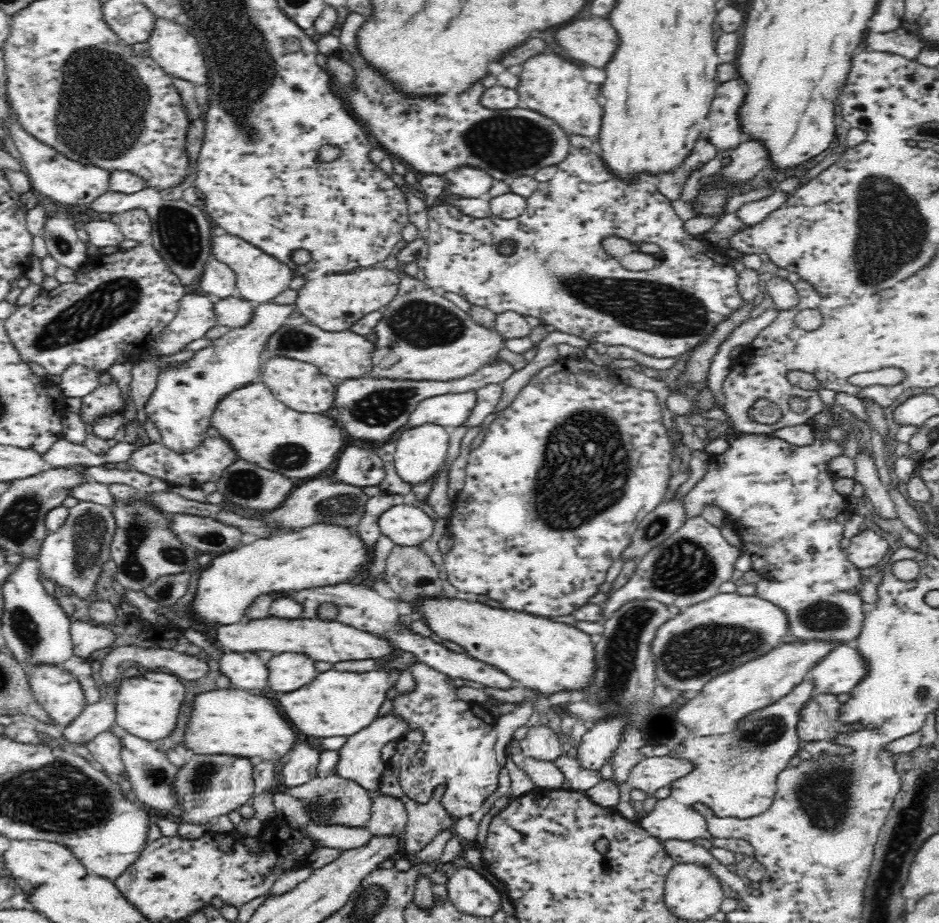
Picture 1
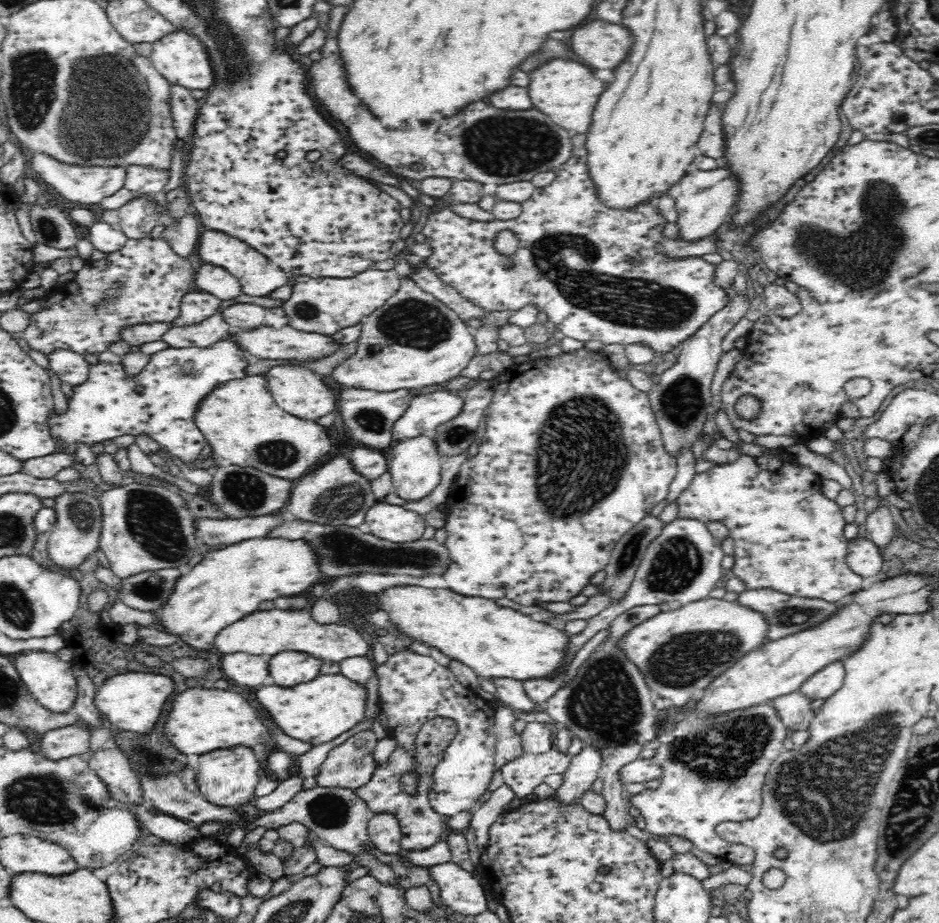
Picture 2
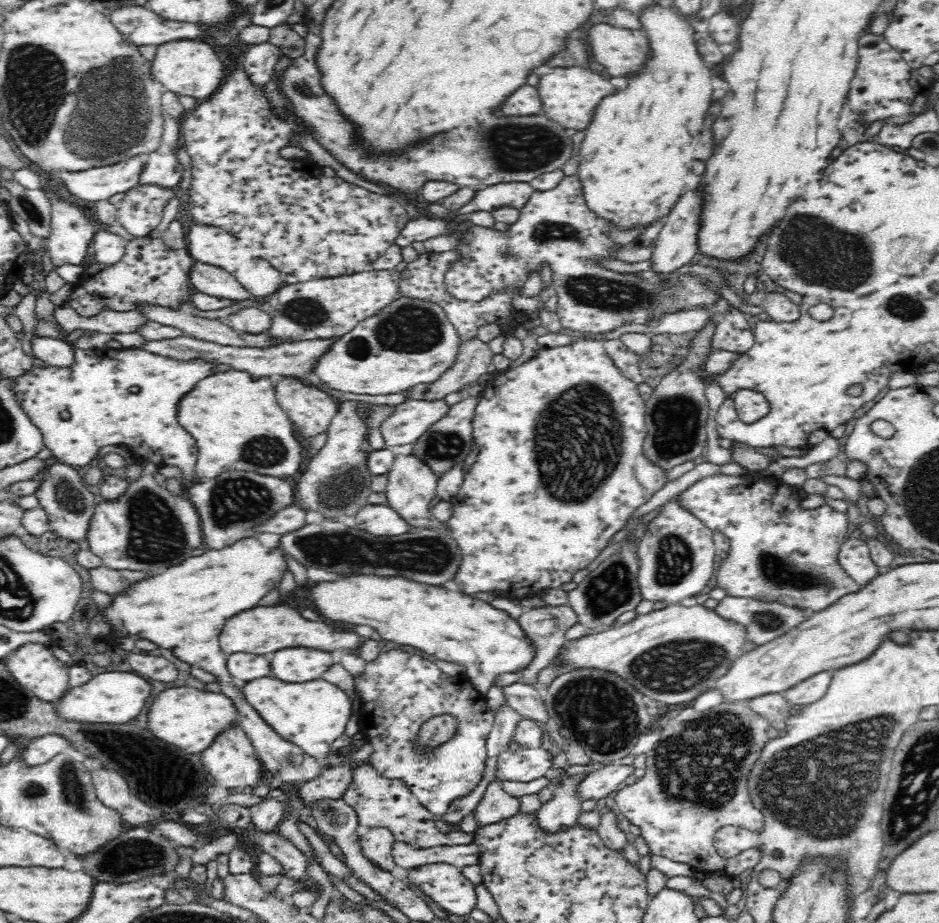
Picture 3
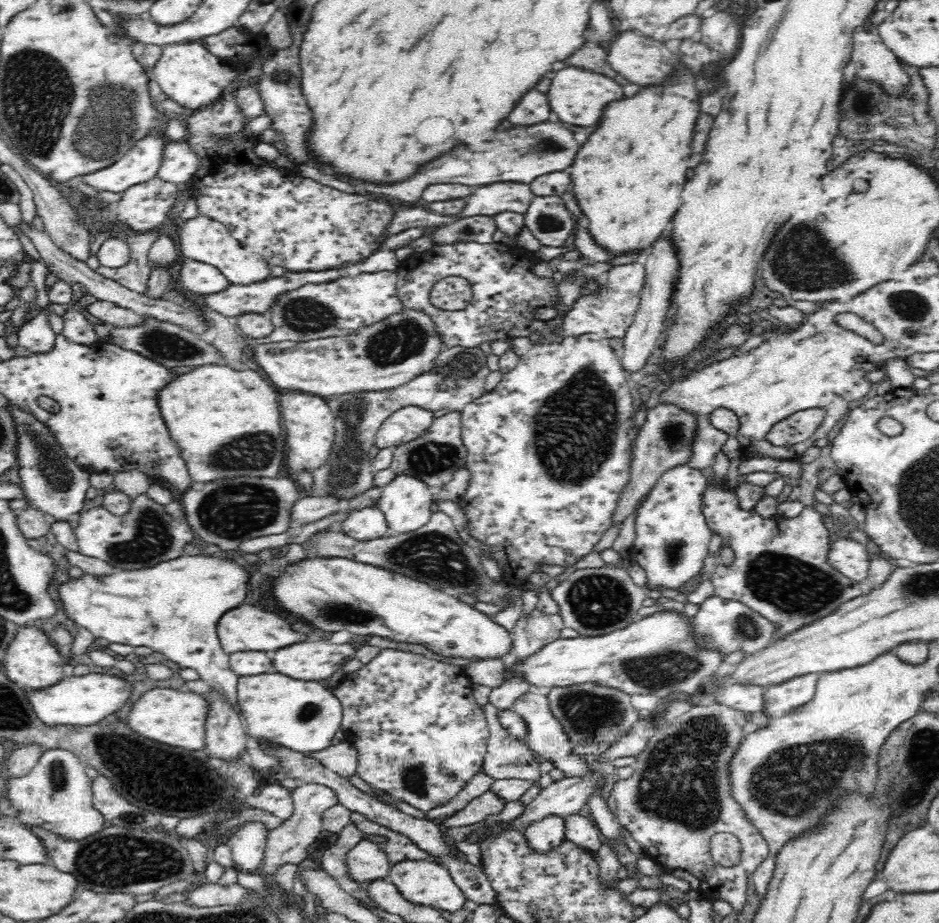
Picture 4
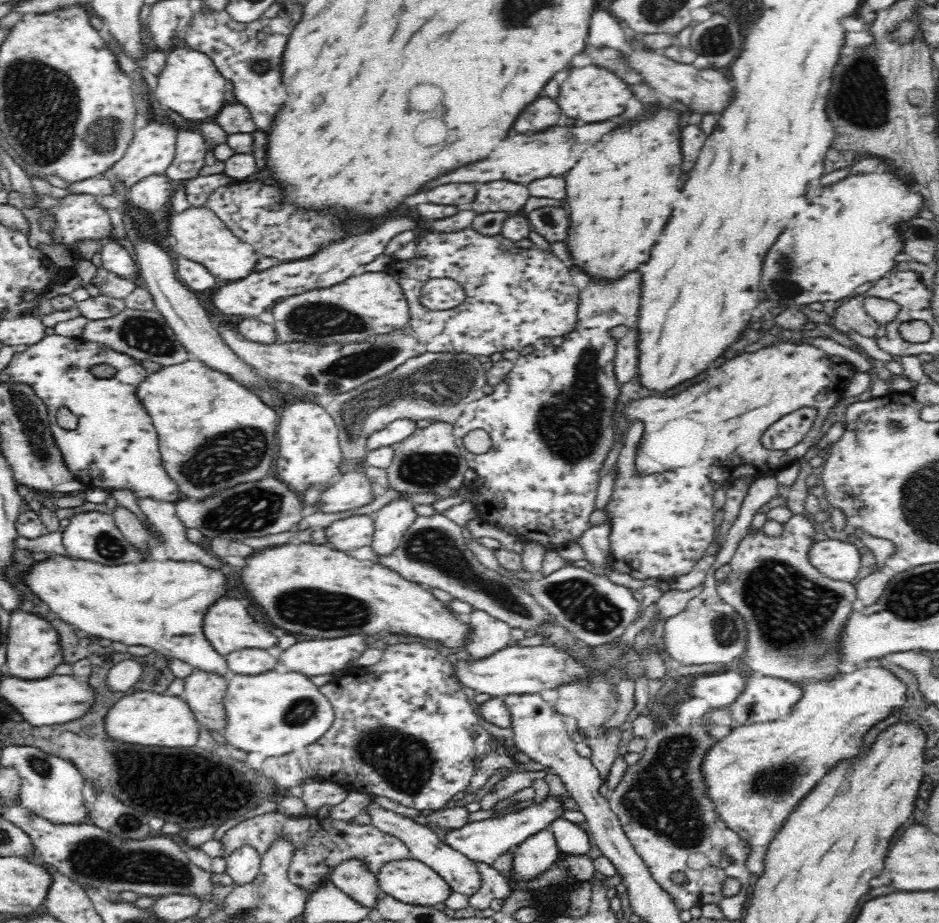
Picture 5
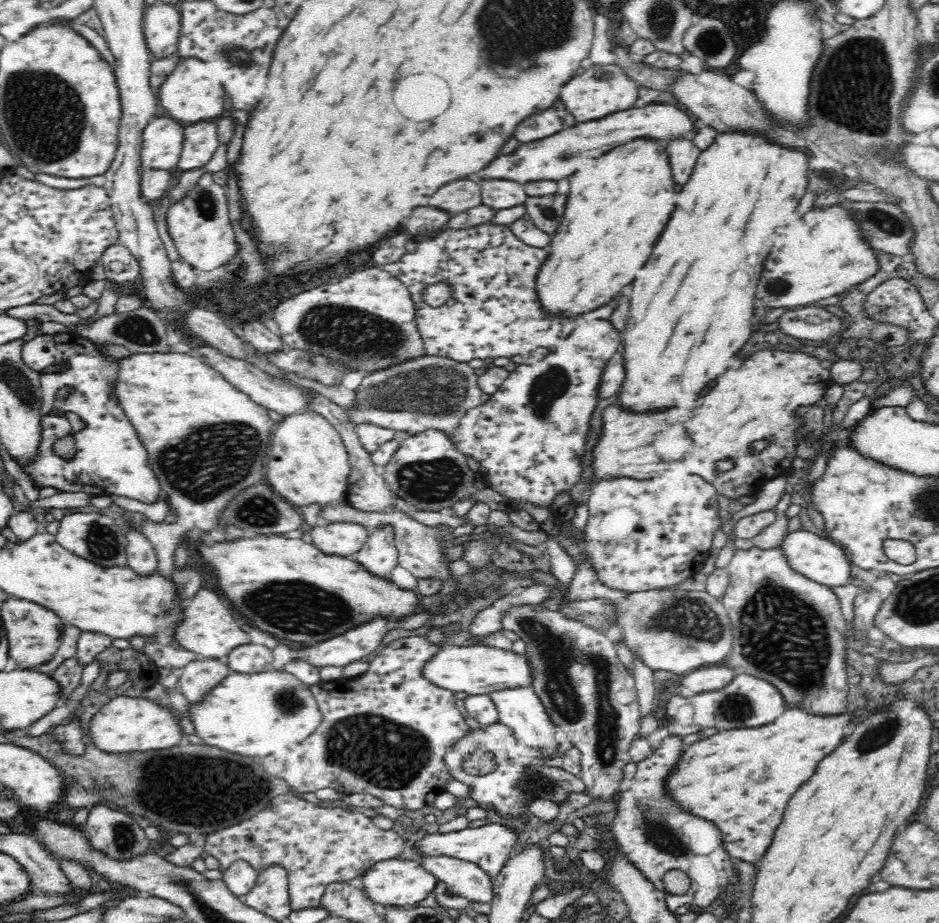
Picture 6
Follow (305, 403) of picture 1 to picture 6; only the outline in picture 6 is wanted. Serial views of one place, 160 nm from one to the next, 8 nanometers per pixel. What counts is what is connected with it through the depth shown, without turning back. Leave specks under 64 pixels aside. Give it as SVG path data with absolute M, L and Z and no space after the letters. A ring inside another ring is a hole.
M307 409L284 416L272 432L268 454L266 480L289 504L297 508L312 504L322 507L344 504L349 456L342 435L322 413Z

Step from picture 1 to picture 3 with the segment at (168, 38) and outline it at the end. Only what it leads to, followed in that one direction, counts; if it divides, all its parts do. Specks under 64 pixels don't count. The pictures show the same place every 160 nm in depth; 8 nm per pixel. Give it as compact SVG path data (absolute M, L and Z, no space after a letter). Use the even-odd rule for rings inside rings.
M172 40L156 46L156 55L152 61L153 78L168 91L179 95L189 95L196 99L208 98L225 77L226 65L212 48L199 40Z

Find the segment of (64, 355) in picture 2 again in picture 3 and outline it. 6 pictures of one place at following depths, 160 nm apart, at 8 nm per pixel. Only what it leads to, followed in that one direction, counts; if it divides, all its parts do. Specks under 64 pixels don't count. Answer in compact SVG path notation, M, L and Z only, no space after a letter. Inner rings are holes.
M32 338L32 354L47 366L72 368L76 362L76 349L64 341L53 338Z

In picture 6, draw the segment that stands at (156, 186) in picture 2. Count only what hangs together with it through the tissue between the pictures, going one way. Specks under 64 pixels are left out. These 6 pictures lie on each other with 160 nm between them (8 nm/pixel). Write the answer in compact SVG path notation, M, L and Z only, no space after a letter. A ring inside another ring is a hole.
M202 121L186 126L183 130L182 152L175 166L176 170L208 168L211 159L221 144L216 125L212 121Z

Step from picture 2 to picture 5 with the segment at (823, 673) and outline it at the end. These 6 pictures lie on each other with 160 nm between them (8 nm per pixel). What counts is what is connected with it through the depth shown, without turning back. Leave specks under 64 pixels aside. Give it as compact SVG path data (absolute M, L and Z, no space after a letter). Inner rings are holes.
M762 674L746 678L746 690L738 696L736 702L728 706L728 712L733 718L735 726L750 725L758 721L773 721L775 718L785 717L792 712L792 708L802 696L805 686L778 677L771 677Z

